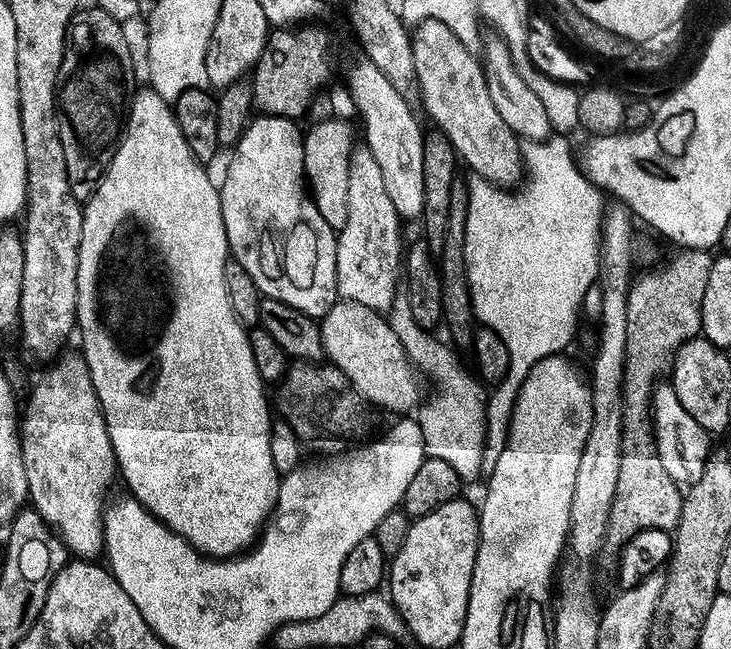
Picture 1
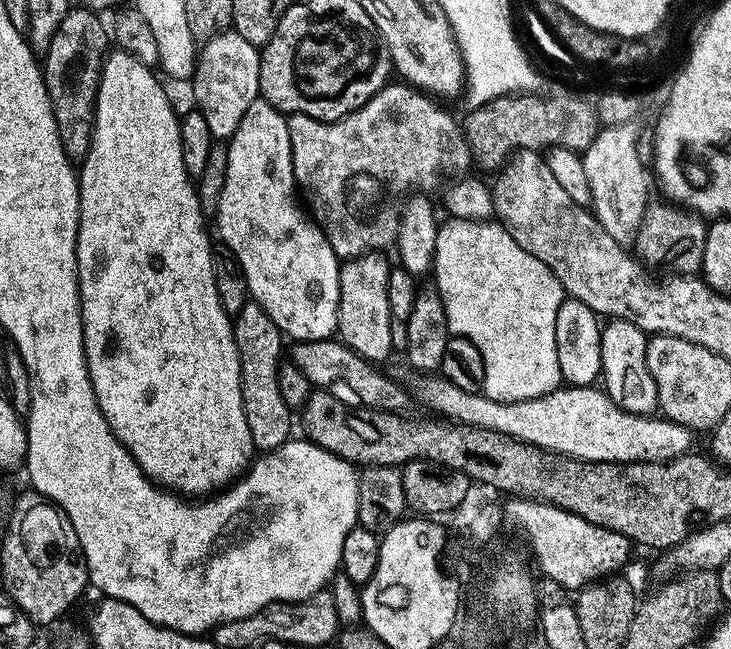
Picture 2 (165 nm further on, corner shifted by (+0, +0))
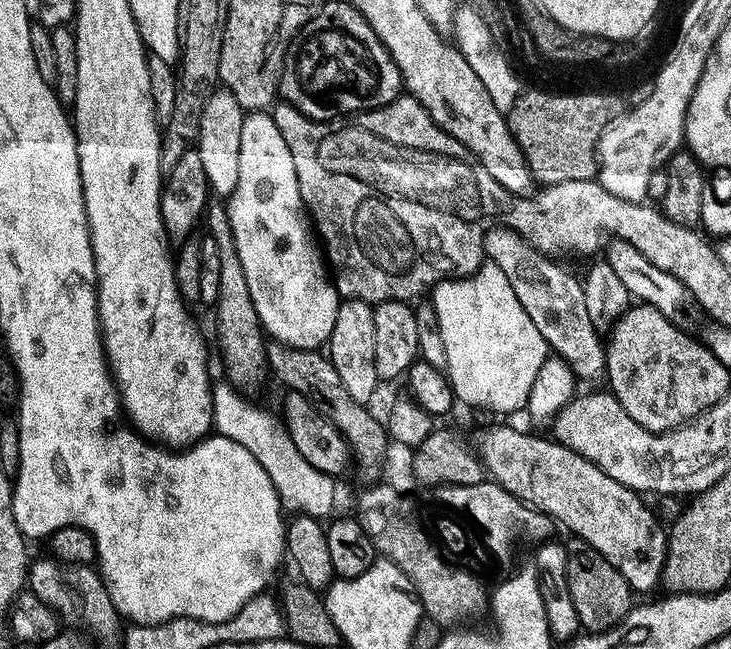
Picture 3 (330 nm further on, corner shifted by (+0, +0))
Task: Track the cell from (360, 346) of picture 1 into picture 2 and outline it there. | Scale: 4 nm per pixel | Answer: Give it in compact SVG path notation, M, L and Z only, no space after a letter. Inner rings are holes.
M432 374L418 392L418 400L428 408L441 412L441 417L449 418L458 424L471 424L474 428L482 430L494 430L503 436L509 436L511 440L526 442L533 449L545 448L548 454L555 454L560 458L571 458L574 460L590 460L593 462L606 462L607 464L642 464L654 462L655 464L666 464L679 456L689 455L694 438L691 428L675 424L673 420L661 419L661 424L651 416L636 416L627 412L625 408L615 404L607 392L596 386L573 387L560 386L556 391L546 393L544 396L530 398L526 401L504 402L492 401L490 397L480 392L467 392L458 390L454 382Z

